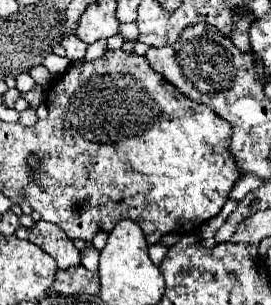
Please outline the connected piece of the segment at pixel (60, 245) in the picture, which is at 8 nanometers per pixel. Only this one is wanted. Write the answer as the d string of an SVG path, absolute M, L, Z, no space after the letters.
M39 220L33 228L23 228L23 234L19 234L19 238L37 244L41 250L53 256L61 270L79 266L79 250L73 246L69 236L59 226L53 226L51 222Z

